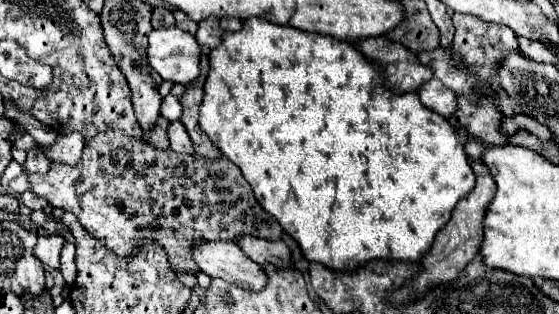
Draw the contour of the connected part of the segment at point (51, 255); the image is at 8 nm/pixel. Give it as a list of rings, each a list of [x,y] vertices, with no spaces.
[[[52,234],[52,236],[40,236],[36,246],[34,246],[34,252],[36,252],[36,258],[46,266],[46,268],[58,268],[60,262],[60,250],[64,246],[64,238],[60,234]]]

